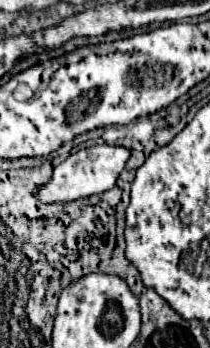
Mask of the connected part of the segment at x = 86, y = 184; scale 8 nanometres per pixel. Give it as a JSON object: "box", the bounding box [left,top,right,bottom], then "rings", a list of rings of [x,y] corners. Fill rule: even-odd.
{"box":[38,144,130,202],"rings":[[[100,144],[92,148],[78,150],[76,154],[70,154],[68,160],[64,160],[52,174],[52,180],[40,188],[38,196],[42,202],[72,202],[78,198],[88,198],[100,192],[110,190],[116,184],[116,178],[124,170],[124,164],[130,158],[130,150],[124,146],[110,146],[110,144]]]}

